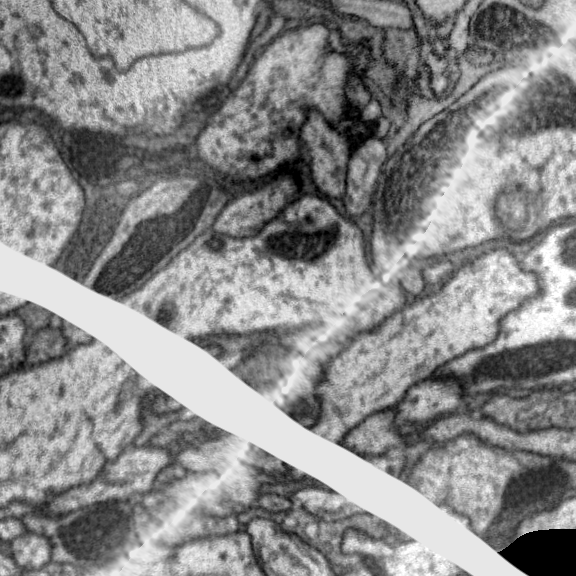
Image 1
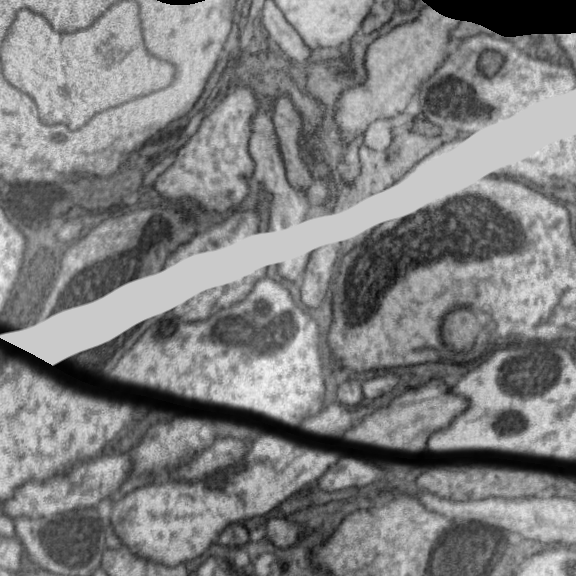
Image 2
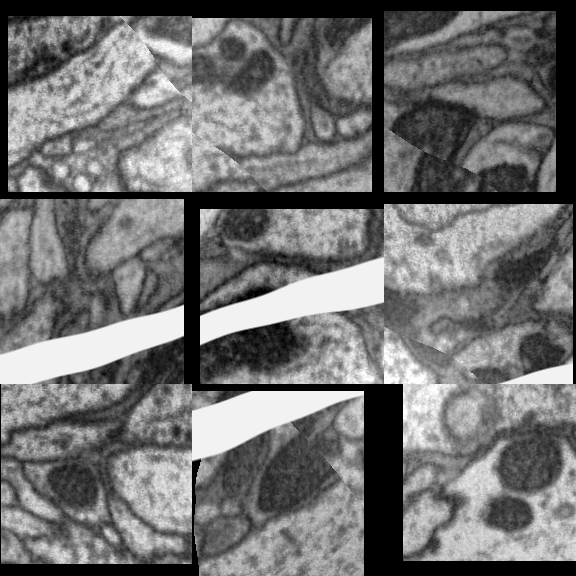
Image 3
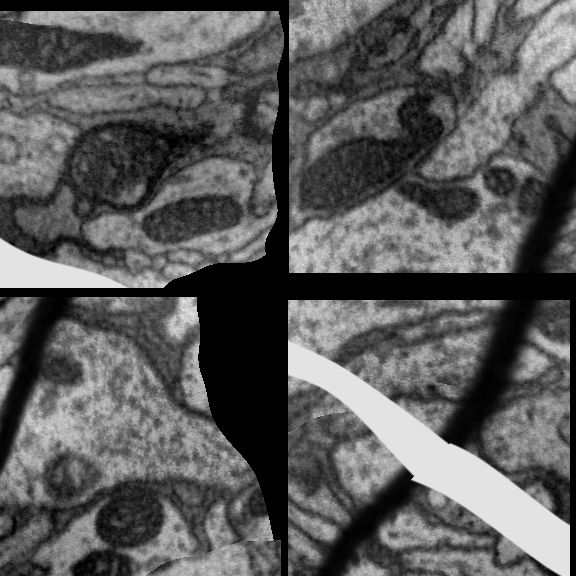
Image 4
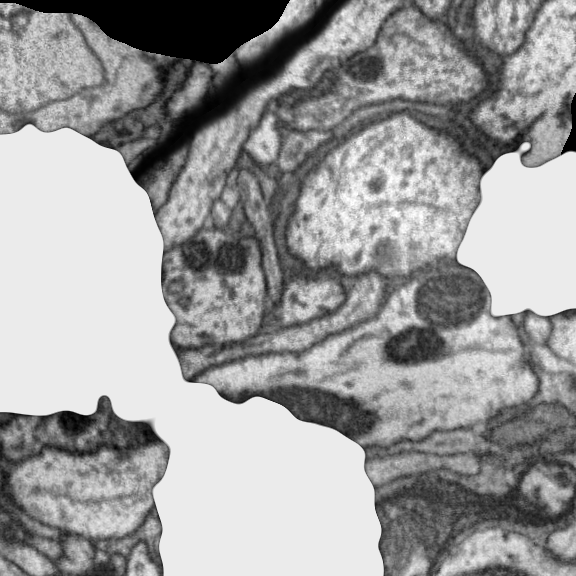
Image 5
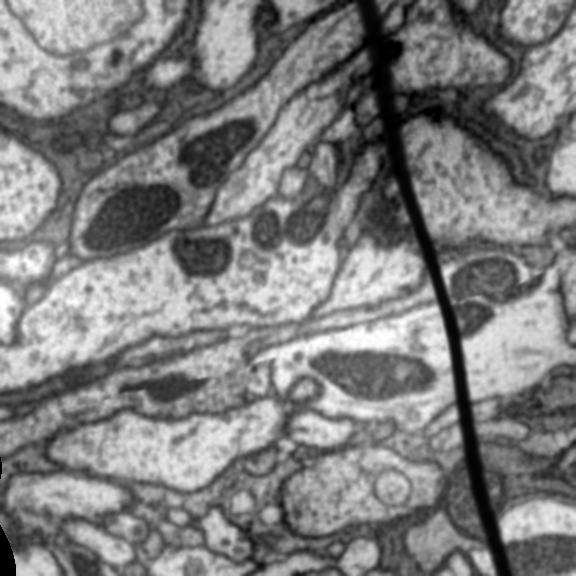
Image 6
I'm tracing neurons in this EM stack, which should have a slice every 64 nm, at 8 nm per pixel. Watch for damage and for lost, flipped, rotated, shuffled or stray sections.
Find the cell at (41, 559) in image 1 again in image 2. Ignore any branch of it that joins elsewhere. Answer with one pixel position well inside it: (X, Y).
(6, 553)

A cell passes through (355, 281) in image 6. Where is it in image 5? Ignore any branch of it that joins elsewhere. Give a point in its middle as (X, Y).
(303, 298)

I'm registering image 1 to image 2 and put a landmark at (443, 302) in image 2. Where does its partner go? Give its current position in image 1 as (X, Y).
(493, 181)

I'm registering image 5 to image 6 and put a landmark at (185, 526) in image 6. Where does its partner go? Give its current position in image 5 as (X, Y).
(107, 572)

